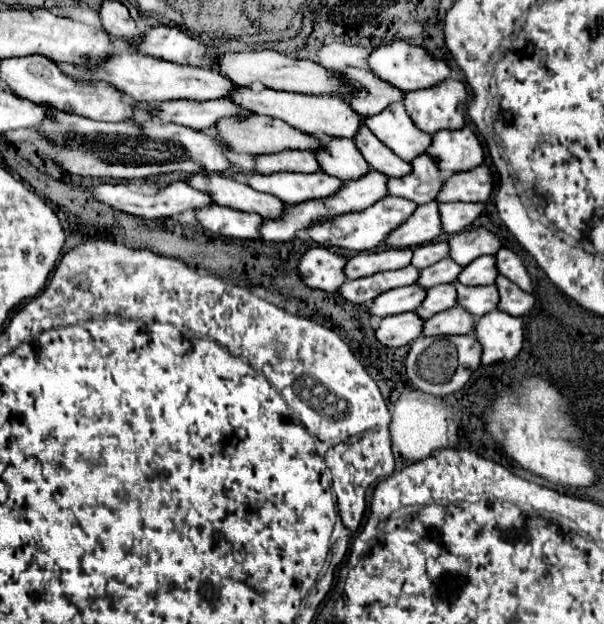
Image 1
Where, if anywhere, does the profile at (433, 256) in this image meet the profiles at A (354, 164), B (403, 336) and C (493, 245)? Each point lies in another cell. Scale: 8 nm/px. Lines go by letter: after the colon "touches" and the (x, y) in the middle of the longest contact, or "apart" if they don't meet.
A: apart
B: apart
C: touches (449, 248)

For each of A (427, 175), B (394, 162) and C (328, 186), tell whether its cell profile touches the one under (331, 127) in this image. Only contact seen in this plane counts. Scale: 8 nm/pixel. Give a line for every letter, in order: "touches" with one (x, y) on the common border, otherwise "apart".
A: apart
B: touches (358, 131)
C: apart

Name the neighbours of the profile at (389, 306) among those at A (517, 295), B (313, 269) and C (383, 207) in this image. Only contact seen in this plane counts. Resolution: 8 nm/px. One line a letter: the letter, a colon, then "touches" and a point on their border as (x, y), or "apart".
A: apart
B: apart
C: apart

